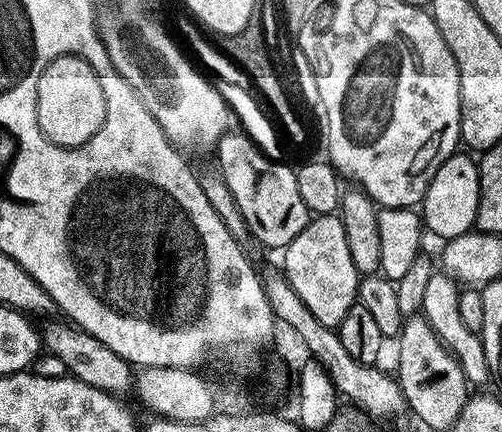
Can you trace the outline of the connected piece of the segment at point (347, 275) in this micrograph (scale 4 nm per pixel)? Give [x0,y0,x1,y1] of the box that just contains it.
[282,215,361,329]

